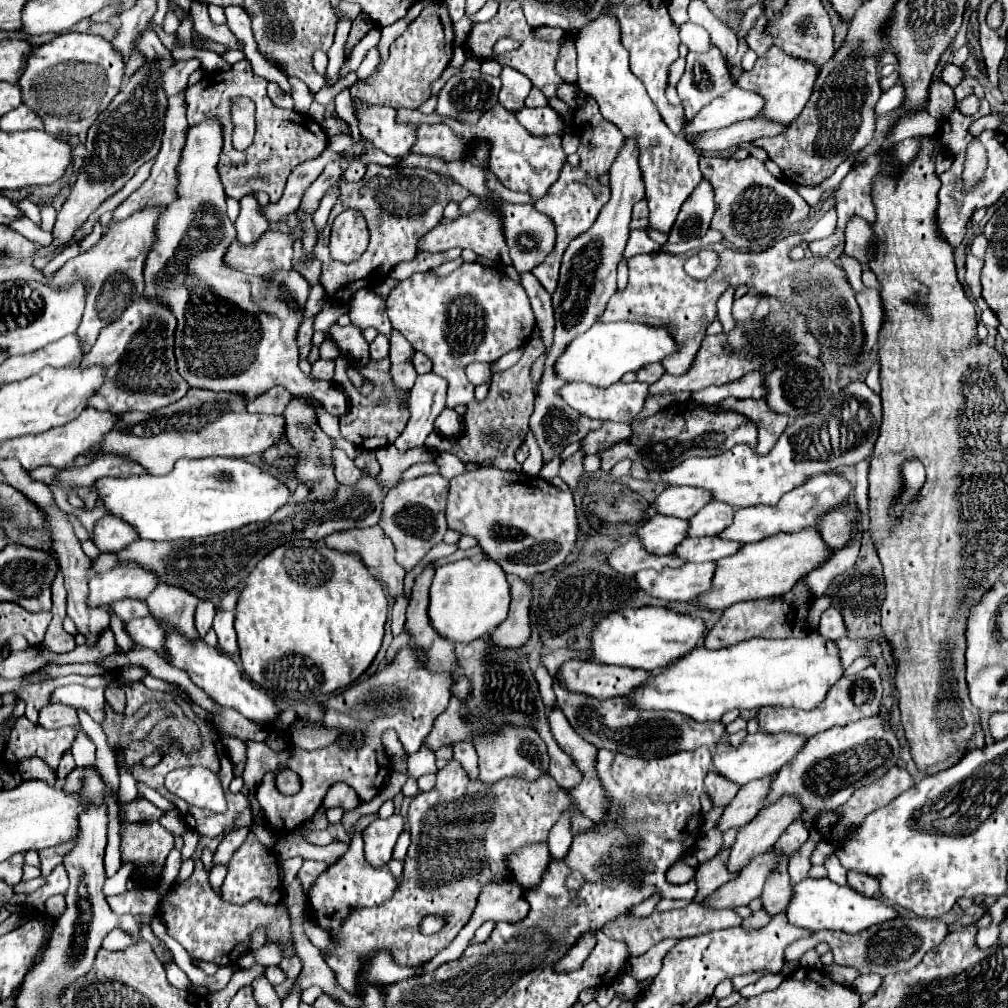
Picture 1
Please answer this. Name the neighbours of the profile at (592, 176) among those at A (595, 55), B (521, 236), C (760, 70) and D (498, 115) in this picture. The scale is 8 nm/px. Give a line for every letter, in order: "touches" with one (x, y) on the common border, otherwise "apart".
A: touches (604, 118)
B: touches (555, 235)
C: apart
D: touches (553, 183)

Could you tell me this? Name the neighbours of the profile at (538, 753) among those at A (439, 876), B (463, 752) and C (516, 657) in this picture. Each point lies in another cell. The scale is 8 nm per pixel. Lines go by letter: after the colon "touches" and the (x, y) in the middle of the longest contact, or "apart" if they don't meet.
A: touches (511, 776)
B: touches (477, 762)
C: touches (538, 735)

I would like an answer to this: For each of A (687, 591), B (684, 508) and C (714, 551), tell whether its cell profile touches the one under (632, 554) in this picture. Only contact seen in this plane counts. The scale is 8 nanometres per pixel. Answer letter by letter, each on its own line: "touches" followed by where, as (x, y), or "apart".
A: touches (662, 570)
B: apart
C: touches (681, 557)

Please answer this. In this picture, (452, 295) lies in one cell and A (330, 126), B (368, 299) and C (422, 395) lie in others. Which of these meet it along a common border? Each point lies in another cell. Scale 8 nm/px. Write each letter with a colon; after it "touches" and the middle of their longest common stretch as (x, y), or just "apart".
A: apart
B: touches (388, 314)
C: touches (447, 384)

